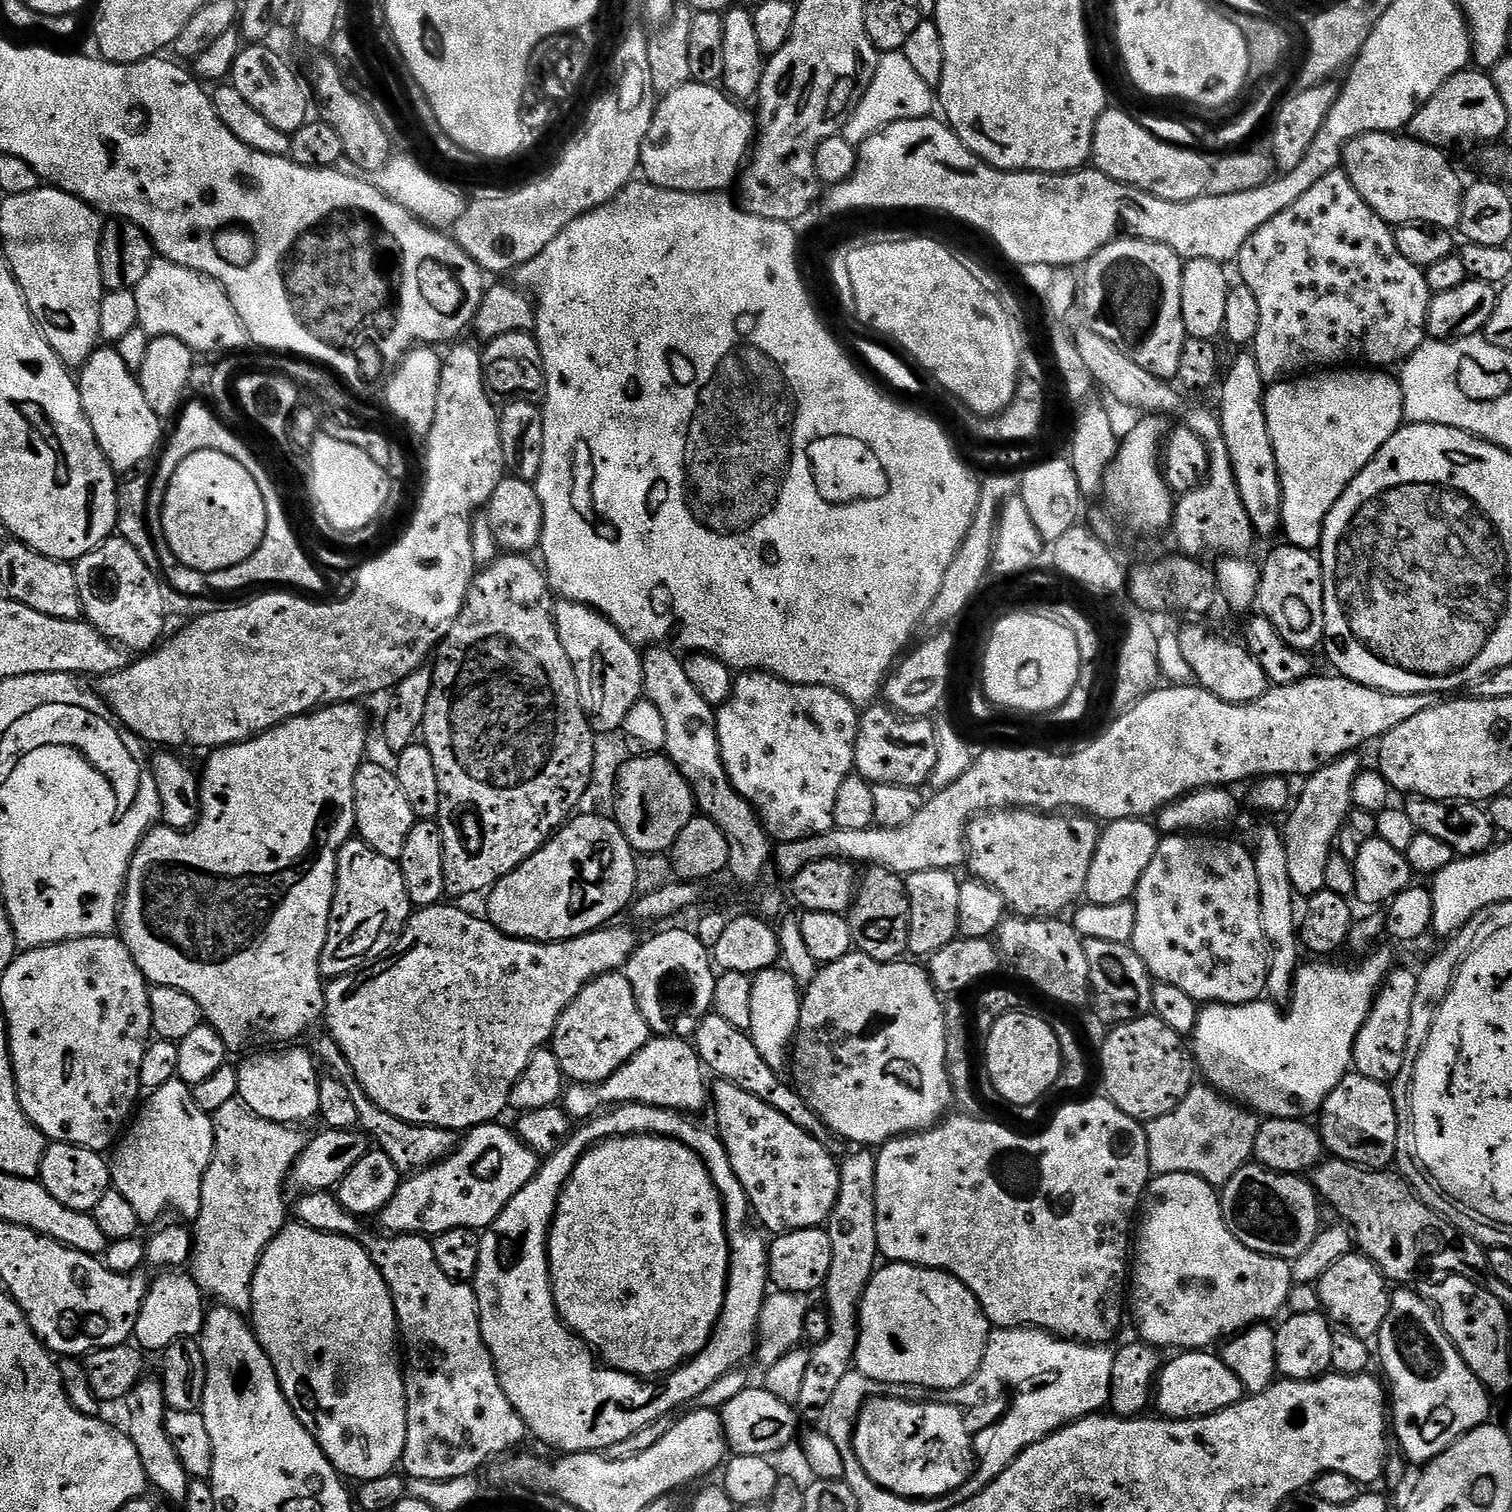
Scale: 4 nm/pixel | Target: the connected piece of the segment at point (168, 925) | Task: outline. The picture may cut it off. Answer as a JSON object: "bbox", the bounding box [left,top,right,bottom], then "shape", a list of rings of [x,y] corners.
{"bbox":[118,703,368,1053],"shape":[[[359,703],[351,704],[329,704],[316,711],[308,713],[307,716],[295,716],[278,726],[274,726],[269,732],[261,732],[260,735],[252,737],[251,740],[243,740],[241,744],[227,744],[224,748],[217,748],[211,753],[212,756],[204,764],[204,772],[200,776],[200,821],[187,832],[179,832],[173,828],[163,826],[153,826],[140,840],[132,861],[128,867],[128,880],[124,883],[124,894],[120,905],[120,918],[118,921],[118,935],[130,950],[132,957],[142,970],[145,980],[149,985],[161,988],[170,986],[182,990],[182,994],[190,994],[194,1002],[204,1011],[204,1020],[222,1038],[222,1042],[228,1047],[229,1053],[247,1053],[249,1050],[268,1050],[273,1046],[288,1046],[296,1040],[311,1024],[321,1023],[324,1015],[324,989],[320,974],[320,955],[326,946],[326,934],[328,933],[328,923],[330,922],[330,910],[334,902],[334,890],[336,889],[336,853],[346,843],[353,839],[356,831],[356,803],[354,802],[354,778],[360,765],[365,763],[364,747],[368,744],[368,724],[364,721],[364,712],[360,709]]]}

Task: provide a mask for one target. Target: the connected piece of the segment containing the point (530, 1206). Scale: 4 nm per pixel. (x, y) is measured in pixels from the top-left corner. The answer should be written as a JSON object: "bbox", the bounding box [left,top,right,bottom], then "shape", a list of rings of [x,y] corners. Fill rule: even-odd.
{"bbox":[474,1103,770,1453],"shape":[[[629,1103],[597,1115],[583,1126],[577,1127],[560,1145],[560,1149],[541,1163],[536,1177],[526,1182],[526,1186],[522,1186],[522,1190],[518,1190],[514,1198],[510,1198],[506,1210],[502,1210],[499,1218],[480,1237],[480,1261],[474,1287],[484,1345],[487,1346],[492,1361],[496,1364],[502,1390],[506,1398],[510,1398],[510,1406],[514,1406],[514,1410],[524,1419],[525,1429],[531,1435],[533,1432],[542,1443],[557,1448],[557,1453],[603,1453],[618,1442],[626,1442],[626,1438],[638,1434],[638,1430],[642,1430],[647,1424],[671,1417],[673,1415],[671,1412],[675,1408],[683,1409],[688,1406],[683,1404],[688,1404],[691,1400],[692,1403],[699,1401],[700,1396],[706,1394],[706,1390],[710,1390],[714,1382],[718,1382],[718,1378],[737,1371],[744,1366],[740,1364],[746,1363],[751,1356],[753,1359],[757,1351],[762,1306],[770,1295],[768,1274],[770,1244],[767,1239],[764,1241],[763,1231],[748,1232],[752,1224],[754,1225],[752,1205],[748,1202],[746,1190],[742,1190],[742,1182],[738,1182],[738,1174],[734,1174],[734,1166],[730,1164],[724,1141],[711,1127],[708,1129],[706,1125],[699,1124],[696,1120],[699,1119],[669,1108]],[[635,1135],[669,1136],[672,1140],[681,1140],[694,1150],[694,1154],[698,1154],[698,1158],[702,1158],[724,1203],[728,1246],[732,1249],[732,1265],[728,1268],[728,1290],[720,1320],[708,1340],[708,1345],[694,1359],[689,1360],[676,1371],[669,1372],[667,1376],[657,1379],[655,1383],[620,1372],[617,1368],[602,1366],[596,1353],[579,1336],[569,1332],[568,1327],[556,1313],[556,1303],[552,1293],[552,1271],[548,1269],[548,1232],[552,1229],[552,1220],[556,1217],[556,1203],[560,1200],[560,1192],[566,1186],[574,1166],[584,1157],[584,1153],[591,1145],[618,1136]]]}

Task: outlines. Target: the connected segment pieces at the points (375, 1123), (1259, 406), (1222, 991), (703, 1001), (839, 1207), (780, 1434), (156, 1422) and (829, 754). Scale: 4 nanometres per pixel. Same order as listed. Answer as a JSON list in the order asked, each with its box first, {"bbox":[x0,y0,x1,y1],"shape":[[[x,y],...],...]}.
[{"bbox":[314,1034,458,1174],"shape":[[[324,1034],[324,1037],[317,1042],[316,1048],[314,1047],[314,1052],[319,1063],[321,1065],[324,1063],[332,1071],[329,1073],[335,1074],[335,1077],[344,1083],[346,1090],[350,1090],[350,1098],[354,1098],[354,1106],[358,1109],[359,1127],[371,1137],[379,1151],[390,1154],[390,1159],[394,1161],[394,1166],[398,1166],[401,1174],[422,1172],[425,1168],[447,1160],[452,1155],[458,1144],[457,1133],[445,1128],[427,1128],[425,1124],[402,1122],[402,1118],[394,1118],[394,1114],[382,1111],[373,1100],[369,1100],[366,1090],[362,1090],[346,1054],[342,1054],[338,1042],[334,1042],[331,1035]]]},{"bbox":[1218,350,1284,538],"shape":[[[1248,350],[1241,352],[1244,353],[1233,358],[1228,373],[1226,373],[1226,368],[1222,379],[1219,381],[1220,408],[1218,407],[1218,415],[1222,426],[1222,438],[1226,438],[1226,450],[1230,450],[1230,462],[1234,466],[1234,478],[1238,482],[1238,494],[1242,494],[1242,504],[1246,506],[1246,514],[1250,514],[1252,529],[1256,532],[1257,537],[1264,538],[1264,536],[1274,535],[1275,532],[1277,535],[1281,531],[1280,519],[1282,518],[1284,491],[1280,485],[1280,471],[1270,438],[1270,430],[1266,426],[1266,410],[1264,409],[1266,382],[1258,370],[1255,355]]]},{"bbox":[1130,834,1268,1005],"shape":[[[1168,834],[1161,839],[1158,850],[1154,854],[1154,862],[1146,866],[1146,874],[1142,874],[1142,882],[1138,882],[1134,903],[1134,934],[1130,947],[1146,962],[1146,970],[1150,970],[1153,981],[1170,986],[1178,986],[1185,994],[1190,994],[1201,1005],[1210,1004],[1249,1004],[1261,999],[1268,987],[1268,943],[1264,941],[1262,930],[1262,910],[1260,909],[1260,891],[1258,890],[1258,874],[1253,853],[1248,852],[1240,844],[1232,840],[1212,840],[1208,834]]]},{"bbox":[626,928,717,1037],"shape":[[[672,928],[669,932],[660,932],[657,936],[650,937],[645,944],[643,941],[637,947],[636,953],[628,959],[626,975],[649,1029],[656,1036],[695,1037],[699,1024],[713,1011],[717,973],[714,971],[710,949],[702,946],[695,931],[688,929],[687,932],[684,928]]]},{"bbox":[799,1150,881,1409],"shape":[[[856,1150],[840,1164],[838,1202],[826,1221],[832,1261],[822,1289],[828,1299],[828,1337],[811,1349],[810,1364],[803,1375],[799,1407],[827,1409],[842,1378],[853,1371],[856,1348],[860,1344],[860,1300],[881,1259],[876,1229],[876,1152]]]},{"bbox":[719,1386,797,1457],"shape":[[[749,1386],[742,1390],[742,1394],[738,1394],[734,1398],[730,1398],[730,1402],[726,1402],[724,1407],[719,1409],[720,1417],[724,1423],[724,1433],[728,1438],[729,1449],[737,1456],[767,1456],[775,1457],[775,1452],[780,1452],[792,1439],[797,1439],[796,1434],[796,1413],[797,1409],[782,1399],[776,1398],[763,1386]]]},{"bbox":[126,1378,190,1506],"shape":[[[145,1378],[141,1380],[140,1385],[126,1398],[127,1404],[128,1425],[126,1425],[126,1431],[130,1439],[134,1442],[134,1450],[138,1450],[138,1458],[142,1458],[142,1466],[148,1475],[149,1485],[153,1489],[157,1488],[170,1503],[176,1504],[176,1506],[183,1506],[186,1502],[190,1477],[178,1458],[178,1450],[174,1450],[174,1442],[170,1442],[170,1438],[168,1437],[164,1419],[168,1416],[170,1409],[168,1403],[164,1400],[163,1383],[159,1379],[151,1380],[151,1378]]]},{"bbox":[716,670,861,844],"shape":[[[744,670],[735,677],[730,698],[725,704],[719,705],[716,714],[716,729],[718,730],[722,762],[726,766],[726,774],[730,778],[730,782],[738,790],[738,794],[742,794],[746,798],[746,802],[752,804],[752,809],[760,815],[760,821],[763,822],[764,829],[773,841],[785,844],[802,838],[810,838],[814,834],[822,834],[836,827],[834,802],[838,799],[838,790],[841,789],[842,782],[846,782],[846,778],[853,775],[856,766],[856,739],[861,717],[861,713],[856,712],[856,707],[857,705],[853,701],[846,699],[842,693],[833,688],[791,684],[780,679],[779,676],[773,676],[771,672],[763,670]]]}]

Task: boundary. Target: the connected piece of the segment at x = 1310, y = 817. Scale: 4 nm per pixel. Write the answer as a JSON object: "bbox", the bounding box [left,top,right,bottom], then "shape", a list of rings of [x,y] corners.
{"bbox":[1282,754,1362,898],"shape":[[[1349,754],[1340,757],[1339,760],[1332,761],[1325,768],[1320,768],[1312,773],[1303,781],[1304,789],[1299,789],[1298,799],[1291,805],[1290,811],[1287,813],[1288,821],[1282,824],[1282,835],[1284,845],[1286,846],[1286,863],[1290,870],[1290,882],[1294,886],[1294,890],[1301,897],[1307,898],[1325,891],[1328,879],[1326,878],[1326,870],[1330,858],[1334,855],[1332,843],[1336,840],[1336,835],[1340,832],[1340,827],[1345,827],[1346,821],[1349,819],[1350,813],[1354,807],[1352,802],[1352,787],[1354,786],[1354,778],[1362,771],[1359,755]]]}

